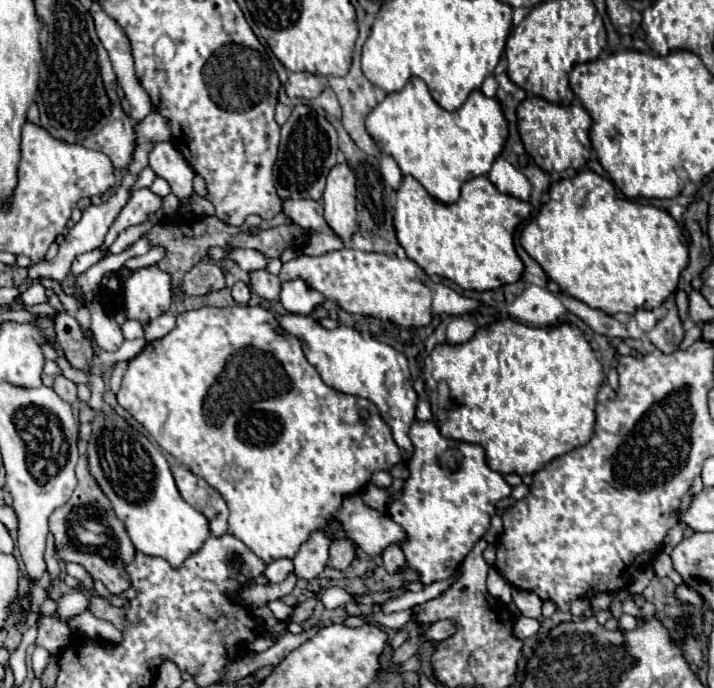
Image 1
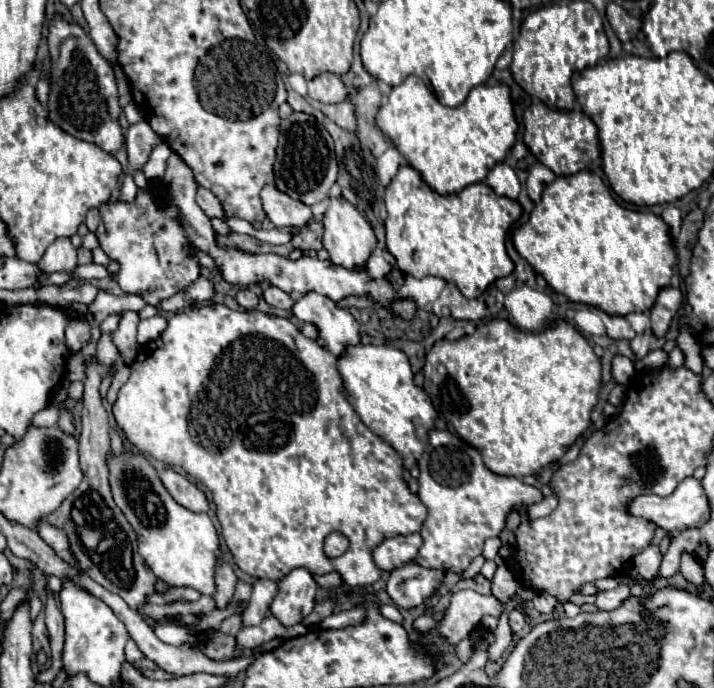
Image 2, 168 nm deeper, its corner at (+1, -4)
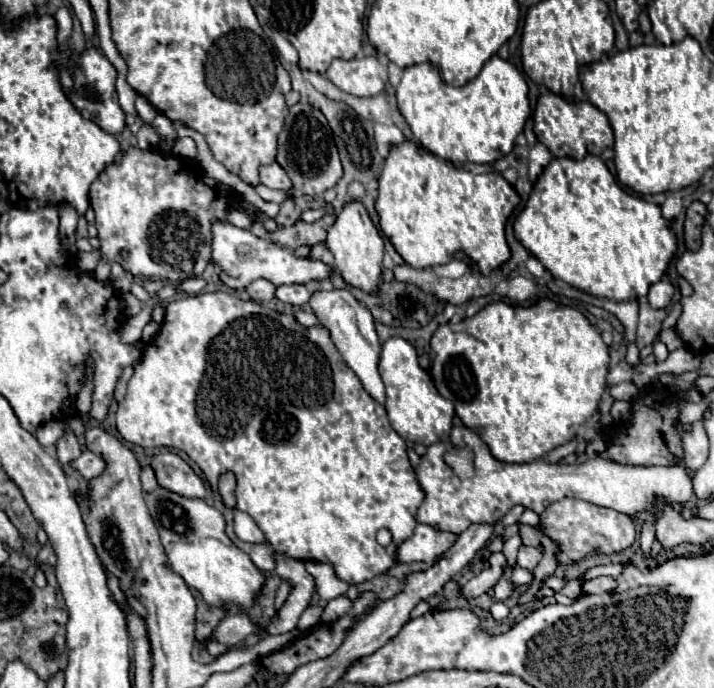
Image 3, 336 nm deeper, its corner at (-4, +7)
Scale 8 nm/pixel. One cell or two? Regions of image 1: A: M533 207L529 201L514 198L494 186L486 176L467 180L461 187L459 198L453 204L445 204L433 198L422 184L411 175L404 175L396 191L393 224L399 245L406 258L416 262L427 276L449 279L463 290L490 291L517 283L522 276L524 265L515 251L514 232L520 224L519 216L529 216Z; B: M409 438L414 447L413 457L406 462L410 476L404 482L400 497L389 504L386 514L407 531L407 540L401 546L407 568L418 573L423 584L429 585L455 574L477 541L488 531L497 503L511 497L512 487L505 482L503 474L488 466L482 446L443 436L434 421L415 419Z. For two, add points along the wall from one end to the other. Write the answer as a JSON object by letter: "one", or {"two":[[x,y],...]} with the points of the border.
{"A":"one","B":"one"}

